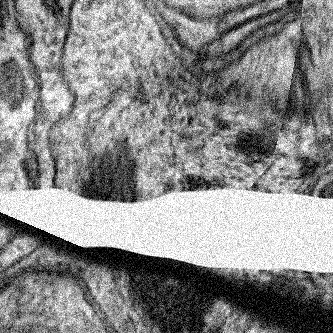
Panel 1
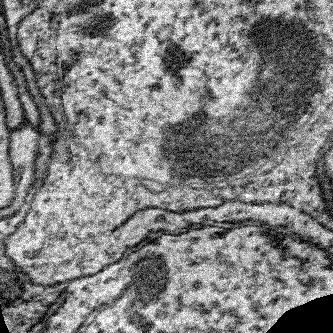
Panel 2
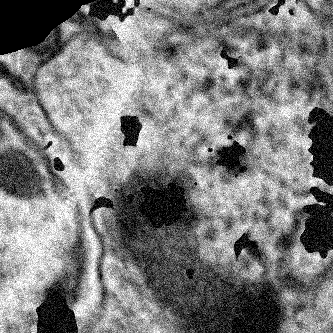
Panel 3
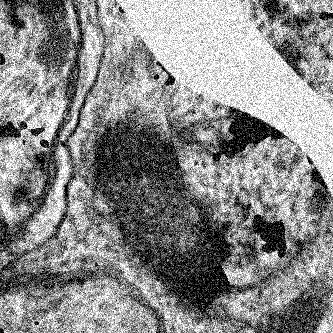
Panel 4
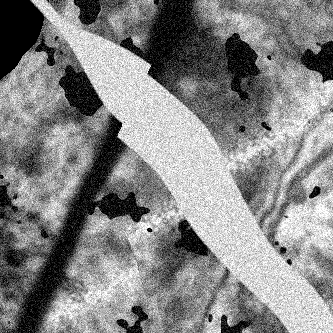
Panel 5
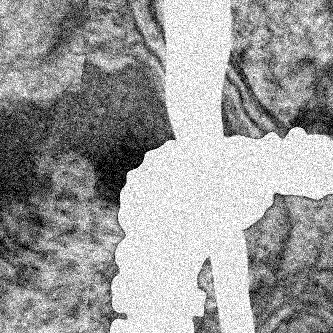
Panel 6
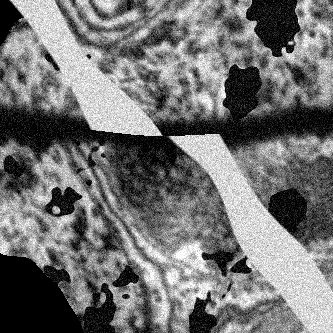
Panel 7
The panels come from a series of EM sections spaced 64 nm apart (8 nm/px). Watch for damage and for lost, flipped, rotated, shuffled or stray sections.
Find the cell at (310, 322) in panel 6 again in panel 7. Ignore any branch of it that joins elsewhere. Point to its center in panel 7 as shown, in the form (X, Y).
(108, 1)

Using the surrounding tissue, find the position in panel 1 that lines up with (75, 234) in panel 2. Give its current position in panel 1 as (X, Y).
(110, 38)

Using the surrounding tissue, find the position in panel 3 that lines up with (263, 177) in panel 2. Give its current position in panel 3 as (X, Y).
(128, 275)

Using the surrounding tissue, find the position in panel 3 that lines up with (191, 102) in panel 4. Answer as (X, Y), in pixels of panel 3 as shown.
(192, 122)

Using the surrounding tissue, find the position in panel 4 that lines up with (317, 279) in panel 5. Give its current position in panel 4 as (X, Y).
(45, 62)

